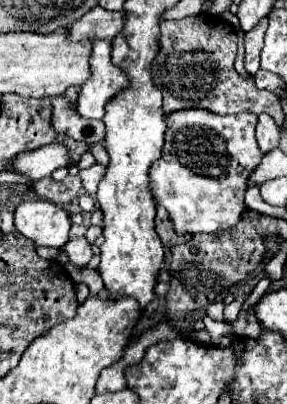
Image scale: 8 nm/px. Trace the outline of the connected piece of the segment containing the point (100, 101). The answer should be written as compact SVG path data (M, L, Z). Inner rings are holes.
M94 40L90 52L92 76L80 86L78 94L78 114L84 118L102 118L104 106L116 92L126 88L128 78L120 74L110 62L110 42Z

